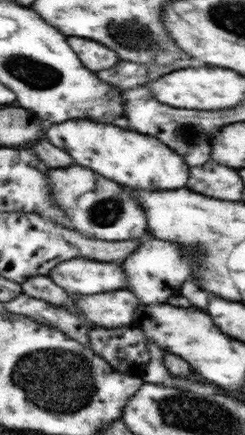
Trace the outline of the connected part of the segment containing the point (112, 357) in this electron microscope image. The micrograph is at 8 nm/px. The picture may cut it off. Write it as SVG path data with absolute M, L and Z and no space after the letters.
M132 326L92 327L91 349L117 372L143 377L151 357L142 329Z

